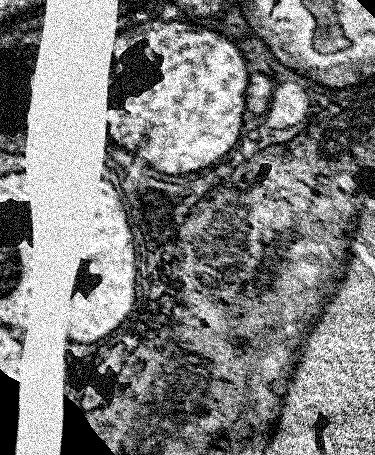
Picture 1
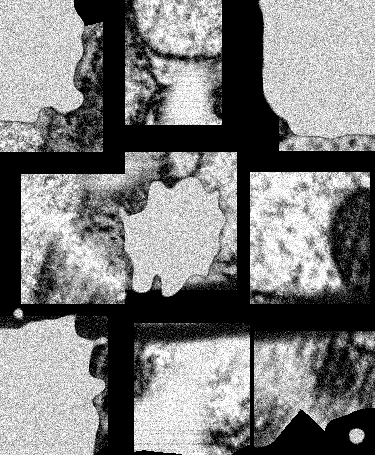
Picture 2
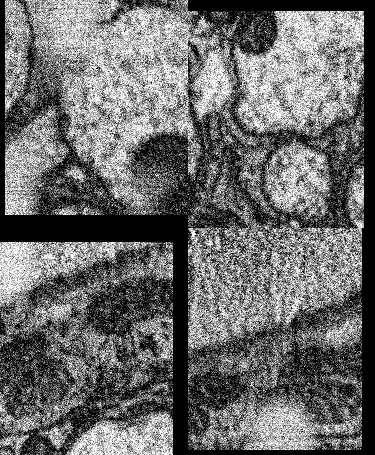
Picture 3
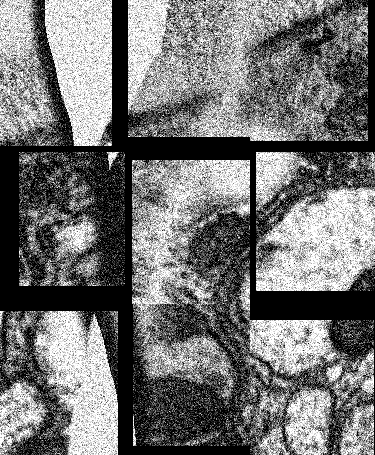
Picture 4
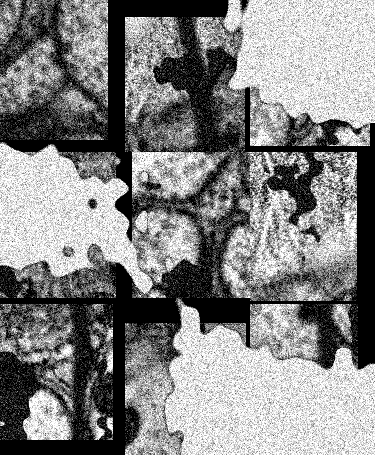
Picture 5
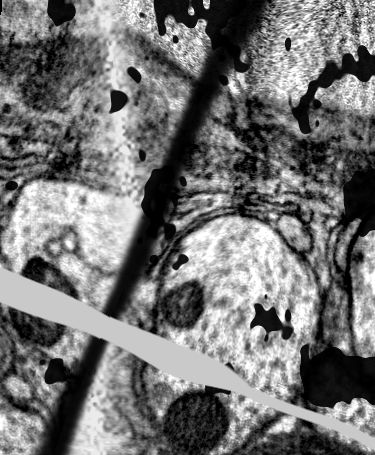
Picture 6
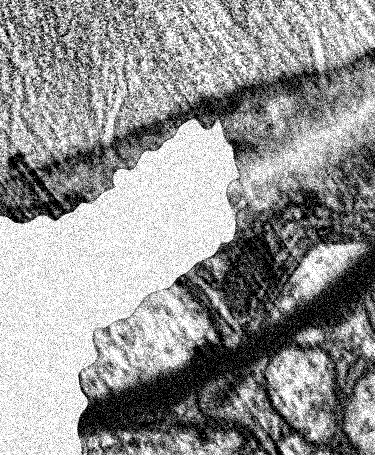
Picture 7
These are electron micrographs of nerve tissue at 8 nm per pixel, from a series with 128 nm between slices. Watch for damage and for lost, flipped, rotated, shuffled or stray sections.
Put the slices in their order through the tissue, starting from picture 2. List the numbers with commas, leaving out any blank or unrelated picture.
2, 3, 5, 6, 4, 7, 1

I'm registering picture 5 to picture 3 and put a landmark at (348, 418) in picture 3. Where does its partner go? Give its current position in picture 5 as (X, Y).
(53, 331)

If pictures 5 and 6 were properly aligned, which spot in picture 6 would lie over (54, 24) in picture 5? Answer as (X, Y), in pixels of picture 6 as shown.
(320, 329)

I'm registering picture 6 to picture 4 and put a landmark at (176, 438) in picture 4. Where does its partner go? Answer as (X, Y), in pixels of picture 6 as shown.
(202, 454)

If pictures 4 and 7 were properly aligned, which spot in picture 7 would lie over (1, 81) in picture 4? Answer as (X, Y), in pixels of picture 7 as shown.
(27, 105)

